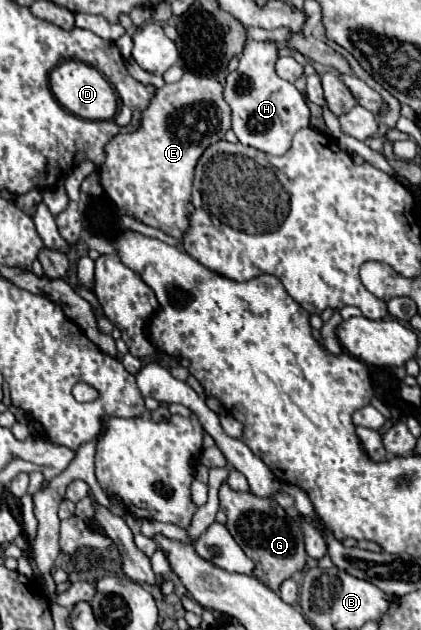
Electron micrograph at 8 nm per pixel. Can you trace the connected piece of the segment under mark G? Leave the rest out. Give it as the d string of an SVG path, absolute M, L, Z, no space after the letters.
M223 484L219 490L219 500L221 508L227 514L227 528L231 536L241 546L245 556L255 562L253 576L263 580L267 588L277 592L283 580L305 568L307 552L303 530L273 498L259 498L251 492L235 492L227 484Z

